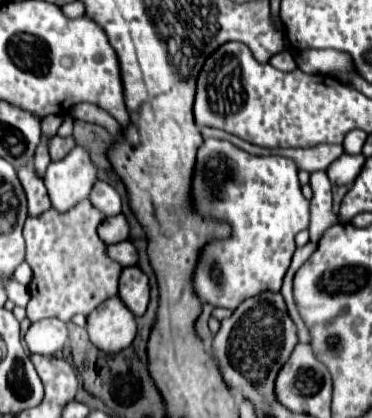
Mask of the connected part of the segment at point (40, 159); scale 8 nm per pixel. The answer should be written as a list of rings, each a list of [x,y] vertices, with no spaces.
[[[41,135],[41,141],[39,141],[39,145],[37,145],[37,149],[35,149],[35,161],[33,161],[33,165],[35,165],[35,169],[37,169],[37,173],[43,177],[43,173],[45,173],[45,169],[47,169],[47,165],[51,163],[51,157],[49,157],[49,149],[47,149],[47,143],[49,143],[49,135]]]

